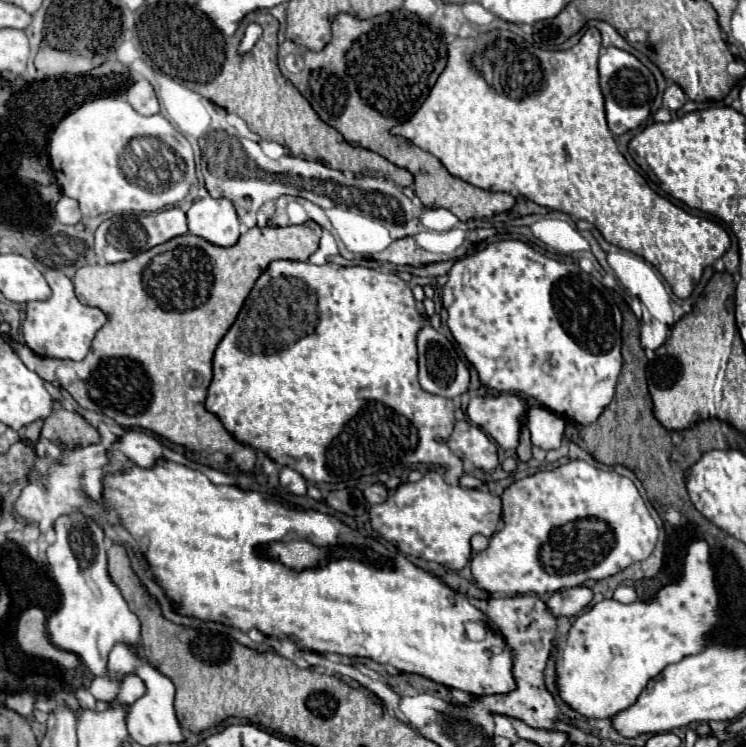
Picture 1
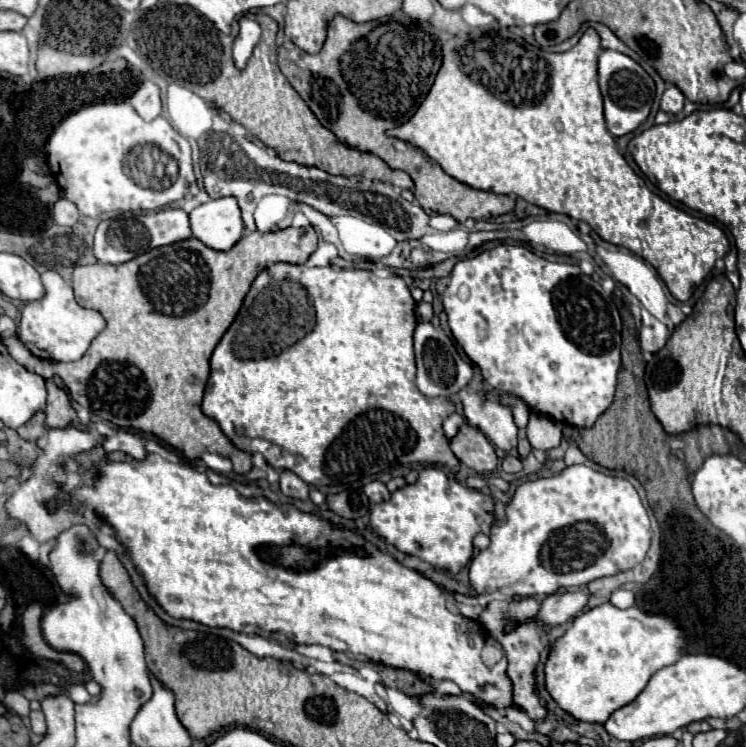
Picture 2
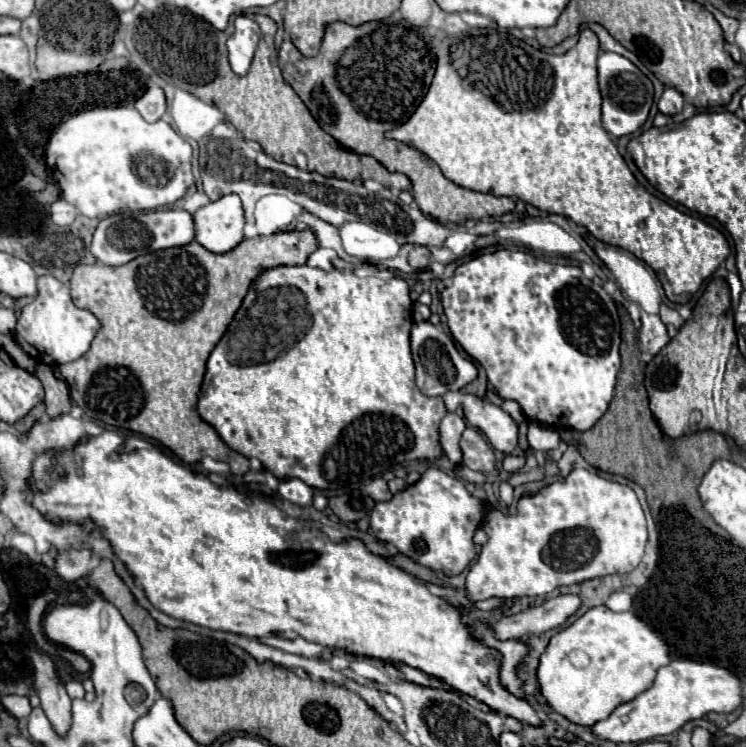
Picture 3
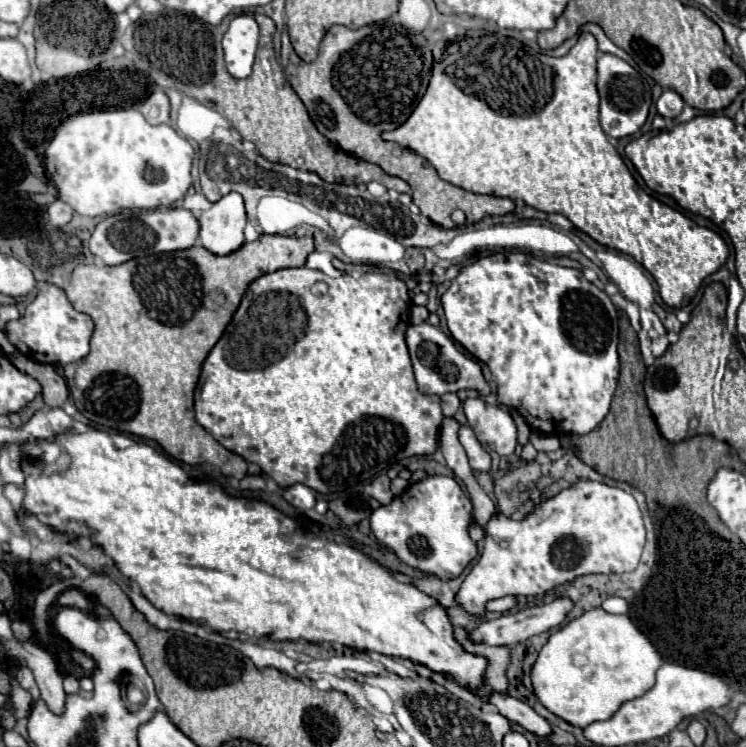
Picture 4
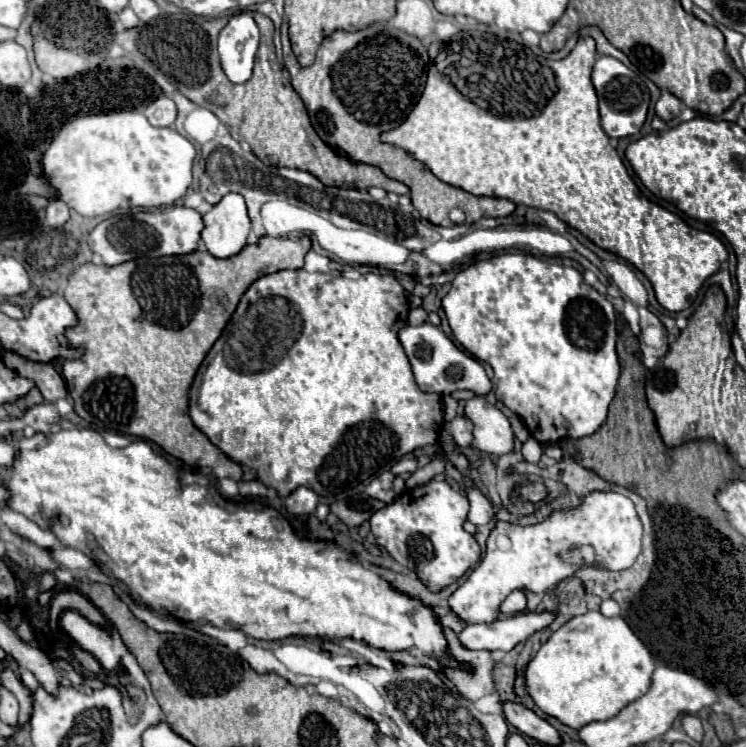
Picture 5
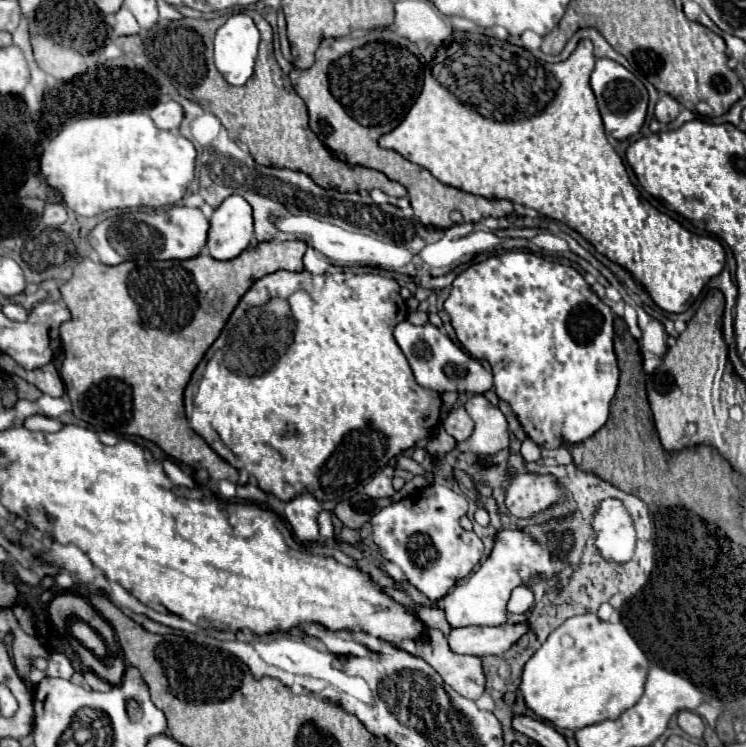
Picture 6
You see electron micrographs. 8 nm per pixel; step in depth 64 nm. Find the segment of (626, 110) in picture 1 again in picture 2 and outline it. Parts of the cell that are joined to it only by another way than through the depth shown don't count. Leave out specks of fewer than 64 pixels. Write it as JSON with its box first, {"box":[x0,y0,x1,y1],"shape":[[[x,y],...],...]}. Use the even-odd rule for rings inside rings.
{"box":[598,50,656,136],"shape":[[[602,50],[598,58],[598,76],[600,76],[600,90],[604,96],[604,118],[608,132],[614,136],[634,132],[650,114],[656,90],[654,80],[630,56],[610,50]]]}

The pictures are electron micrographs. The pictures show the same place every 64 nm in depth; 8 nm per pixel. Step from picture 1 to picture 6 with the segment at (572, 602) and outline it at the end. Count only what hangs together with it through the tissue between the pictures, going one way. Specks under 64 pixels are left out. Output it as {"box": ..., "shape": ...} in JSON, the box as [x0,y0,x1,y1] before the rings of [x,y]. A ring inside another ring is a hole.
{"box":[448,624,526,656],"shape":[[[506,624],[506,628],[486,628],[486,626],[466,626],[466,628],[452,628],[448,634],[448,646],[456,654],[470,654],[470,656],[488,656],[506,652],[518,636],[526,632],[524,624]]]}

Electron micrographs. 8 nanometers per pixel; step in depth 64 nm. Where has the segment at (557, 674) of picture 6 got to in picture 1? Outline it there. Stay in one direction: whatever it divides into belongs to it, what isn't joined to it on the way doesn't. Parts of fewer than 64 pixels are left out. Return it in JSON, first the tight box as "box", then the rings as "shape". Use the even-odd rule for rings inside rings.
{"box":[556,540,720,718],"shape":[[[696,540],[684,560],[684,578],[664,586],[654,600],[632,604],[602,600],[580,614],[556,662],[556,686],[562,702],[586,718],[612,718],[634,704],[648,680],[666,664],[702,652],[710,644],[712,628],[720,622],[718,592],[708,558],[708,544]]]}

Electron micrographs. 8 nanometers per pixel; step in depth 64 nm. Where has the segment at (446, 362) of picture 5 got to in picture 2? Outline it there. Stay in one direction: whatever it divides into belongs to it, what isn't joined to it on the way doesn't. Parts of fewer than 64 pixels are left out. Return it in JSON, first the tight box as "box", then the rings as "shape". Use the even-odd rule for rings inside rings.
{"box":[414,322,474,396],"shape":[[[420,322],[414,330],[414,352],[416,352],[416,386],[426,396],[450,396],[466,388],[474,376],[472,364],[464,362],[454,346],[454,342],[442,332],[436,330],[430,322]]]}

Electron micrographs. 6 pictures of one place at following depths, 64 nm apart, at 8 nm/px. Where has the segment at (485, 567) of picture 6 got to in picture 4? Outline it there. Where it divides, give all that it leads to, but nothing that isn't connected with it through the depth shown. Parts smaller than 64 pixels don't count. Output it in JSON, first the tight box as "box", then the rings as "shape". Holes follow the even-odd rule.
{"box":[456,480,646,618],"shape":[[[580,480],[538,506],[526,520],[514,522],[496,513],[486,524],[484,552],[464,578],[456,602],[472,616],[484,618],[486,602],[514,594],[546,594],[582,574],[622,574],[638,566],[646,530],[632,494],[600,482]]]}

